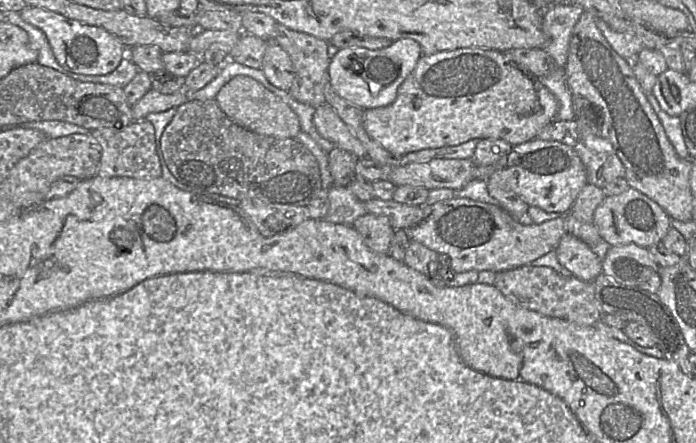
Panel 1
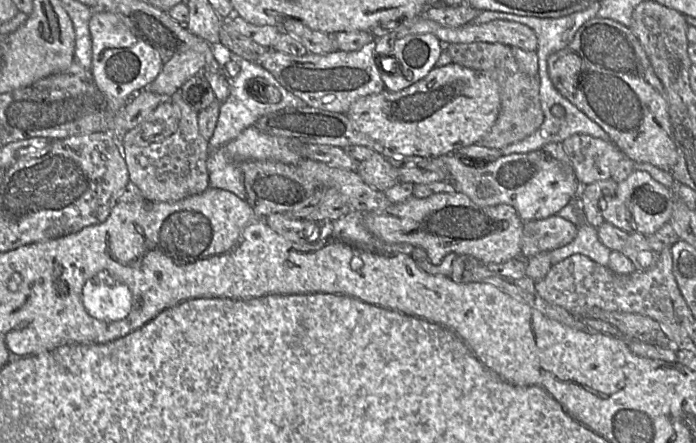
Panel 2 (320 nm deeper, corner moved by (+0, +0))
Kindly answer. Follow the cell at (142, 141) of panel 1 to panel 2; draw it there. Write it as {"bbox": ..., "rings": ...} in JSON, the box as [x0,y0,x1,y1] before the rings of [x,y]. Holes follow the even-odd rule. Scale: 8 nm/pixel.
{"bbox":[123,91,210,202],"rings":[[[180,91],[169,99],[179,112],[179,125],[175,133],[163,141],[147,146],[123,146],[129,180],[148,201],[176,202],[210,188],[207,170],[209,140],[203,138],[199,131],[198,112],[183,100]]]}

